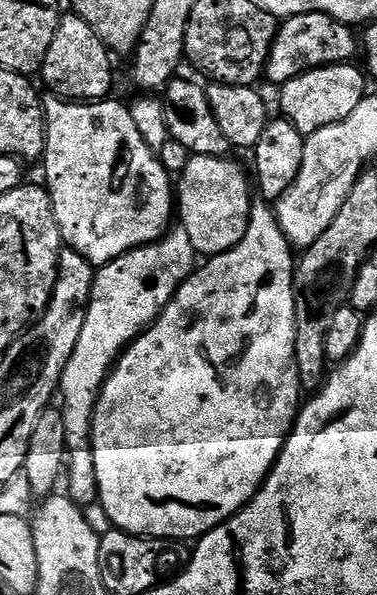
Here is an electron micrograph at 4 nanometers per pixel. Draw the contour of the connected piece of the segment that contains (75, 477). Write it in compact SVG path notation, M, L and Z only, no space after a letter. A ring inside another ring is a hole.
M173 229L164 239L158 239L148 247L134 247L126 255L96 268L83 333L79 333L79 345L75 345L75 353L71 353L63 369L59 388L59 399L65 402L60 410L67 429L67 494L82 509L89 509L92 503L94 506L98 502L91 424L101 387L121 358L121 352L138 335L153 326L177 290L193 274L198 259L197 251L191 245L191 237L187 237L185 231Z

